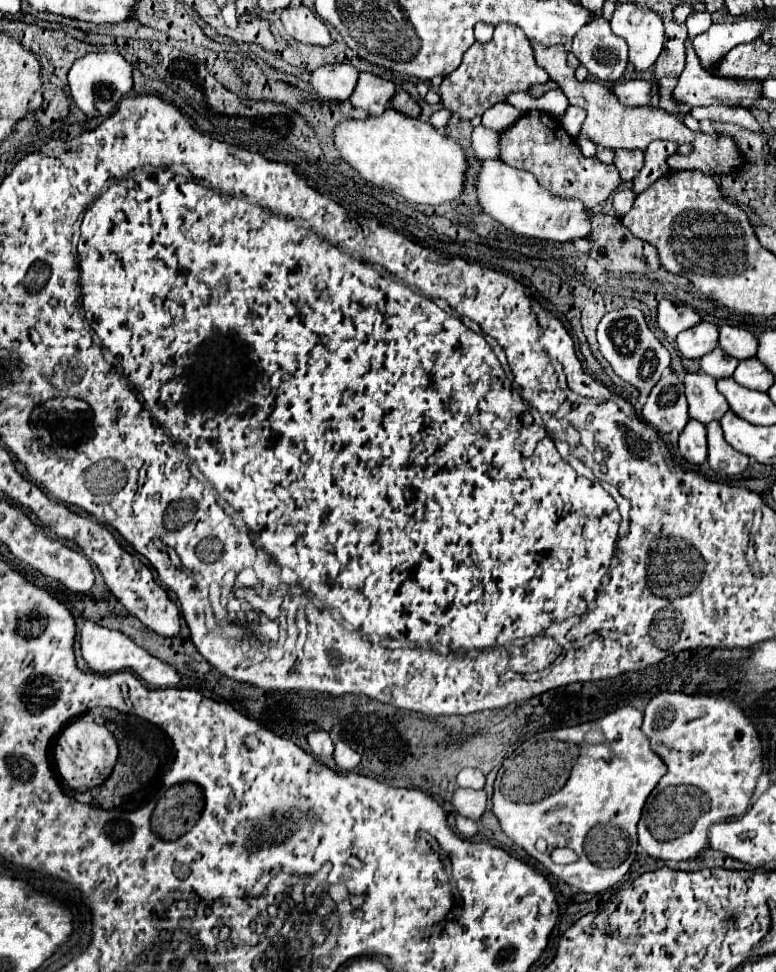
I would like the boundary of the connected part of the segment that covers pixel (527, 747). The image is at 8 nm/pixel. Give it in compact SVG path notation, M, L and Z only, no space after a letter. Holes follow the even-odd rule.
M620 706L594 722L540 732L522 742L498 770L492 810L500 820L502 832L518 846L522 846L530 856L534 856L540 864L544 864L552 874L562 878L574 892L597 894L612 888L624 878L636 858L636 824L642 816L646 798L668 770L662 758L650 748L650 740L640 730L642 718L644 714L638 708ZM538 838L548 842L548 852L542 854L536 850ZM554 848L572 848L578 854L578 862L568 866L554 864L550 858L550 850Z

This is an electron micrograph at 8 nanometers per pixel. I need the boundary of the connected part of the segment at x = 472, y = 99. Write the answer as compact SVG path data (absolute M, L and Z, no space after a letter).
M500 22L494 30L494 38L488 44L476 42L466 54L458 70L448 74L440 84L442 104L452 110L458 118L472 120L478 114L484 114L496 102L502 102L510 92L530 90L532 86L550 82L550 76L536 64L528 38L514 24Z

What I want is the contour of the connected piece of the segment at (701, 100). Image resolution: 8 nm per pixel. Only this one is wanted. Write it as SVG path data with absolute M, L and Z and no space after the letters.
M686 40L686 56L690 56L690 64L686 64L684 72L678 78L678 84L672 92L672 98L678 104L686 104L690 108L696 106L710 106L710 104L726 104L726 106L744 106L750 108L754 100L760 98L760 82L746 82L746 80L728 80L728 78L714 78L702 70L698 56L690 50L690 40Z

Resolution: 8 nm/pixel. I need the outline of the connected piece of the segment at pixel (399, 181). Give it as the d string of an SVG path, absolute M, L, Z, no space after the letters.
M390 108L382 116L346 120L334 130L342 158L368 182L392 190L416 204L446 204L464 192L468 156L456 140L442 136L420 118L406 118Z

